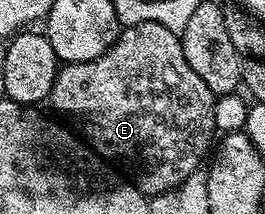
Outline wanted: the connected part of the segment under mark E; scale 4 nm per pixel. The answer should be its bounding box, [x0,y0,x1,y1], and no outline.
[50,22,218,198]

